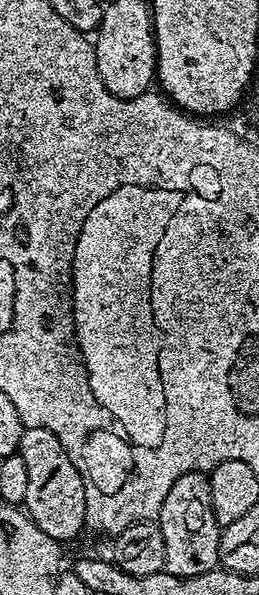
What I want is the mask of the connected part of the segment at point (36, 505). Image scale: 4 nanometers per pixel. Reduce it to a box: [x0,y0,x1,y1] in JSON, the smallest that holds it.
[17,427,88,541]

